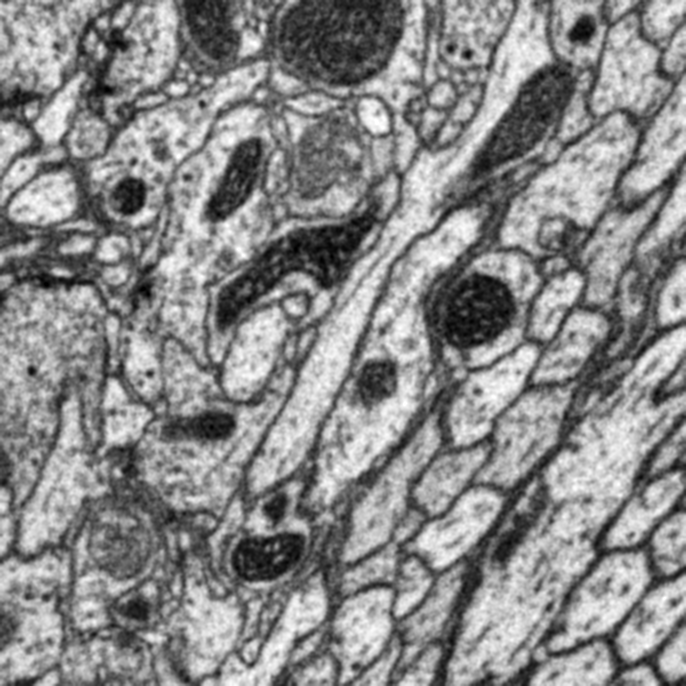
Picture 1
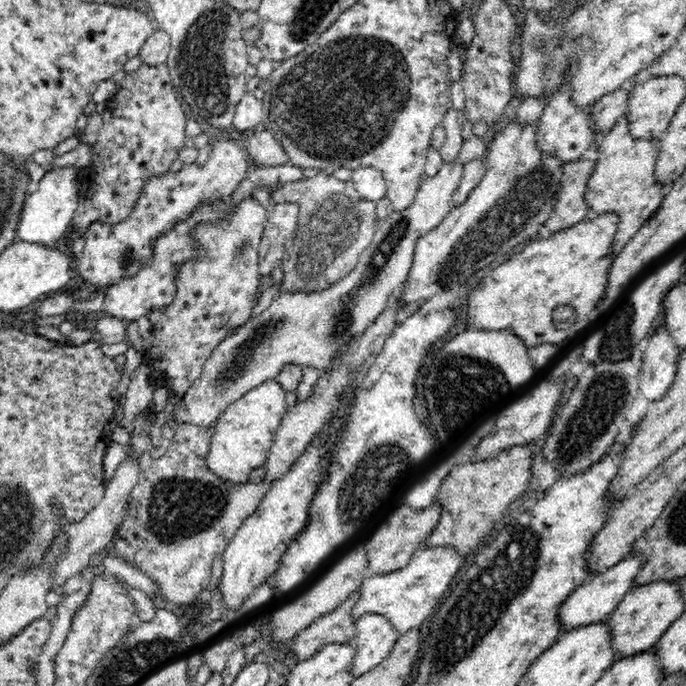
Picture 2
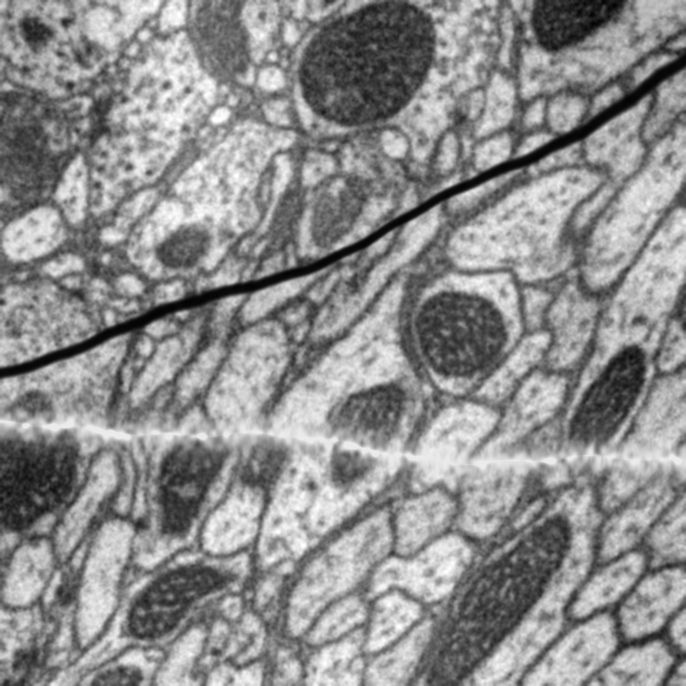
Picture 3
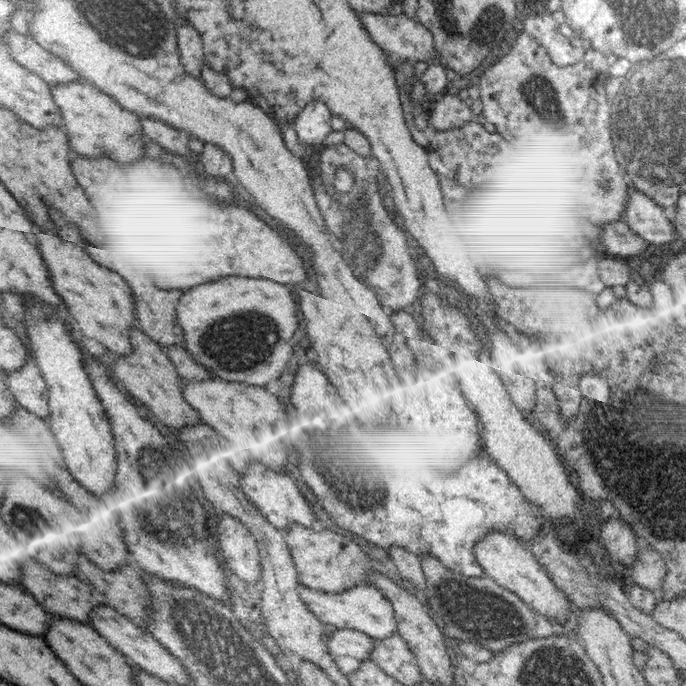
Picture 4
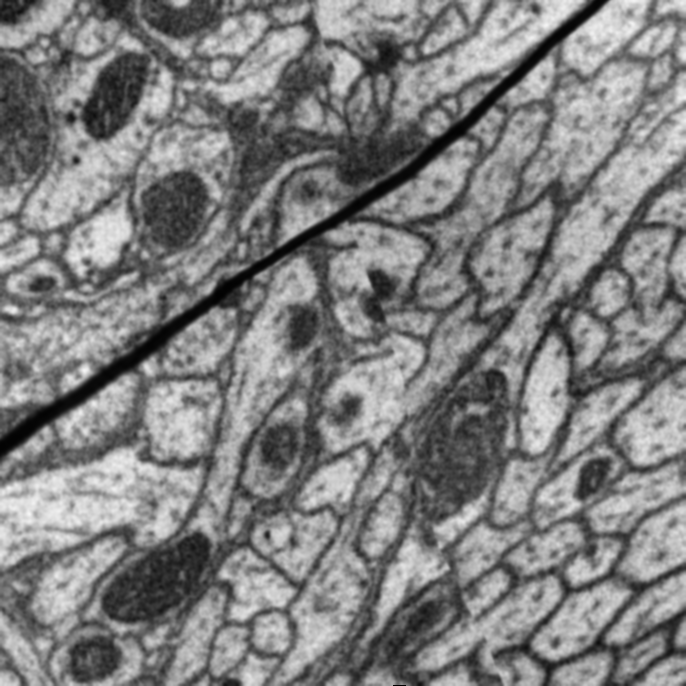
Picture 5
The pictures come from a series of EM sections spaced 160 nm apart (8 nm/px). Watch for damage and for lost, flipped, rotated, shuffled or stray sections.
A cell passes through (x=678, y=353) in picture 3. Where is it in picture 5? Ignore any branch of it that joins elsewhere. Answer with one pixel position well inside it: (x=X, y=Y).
(x=590, y=337)

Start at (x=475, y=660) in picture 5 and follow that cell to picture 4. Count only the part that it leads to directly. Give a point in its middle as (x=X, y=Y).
(x=100, y=667)

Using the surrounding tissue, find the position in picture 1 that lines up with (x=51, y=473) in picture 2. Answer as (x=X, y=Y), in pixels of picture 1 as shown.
(x=53, y=415)

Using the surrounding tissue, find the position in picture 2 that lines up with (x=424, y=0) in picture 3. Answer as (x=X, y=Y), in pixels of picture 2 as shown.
(x=392, y=37)

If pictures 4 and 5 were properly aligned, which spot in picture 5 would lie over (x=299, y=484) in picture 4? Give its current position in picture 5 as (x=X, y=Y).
(x=335, y=454)

